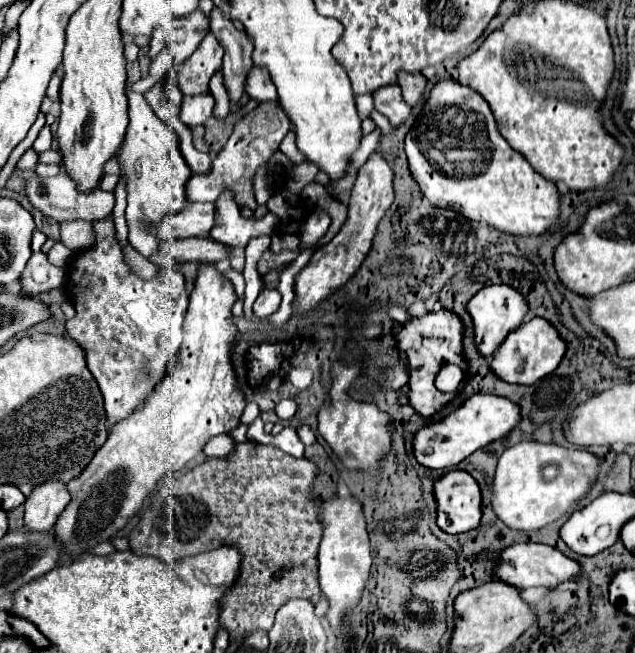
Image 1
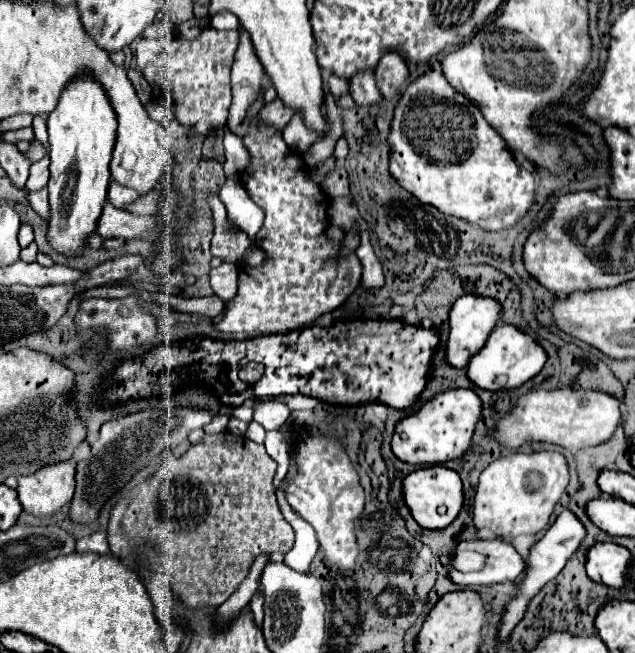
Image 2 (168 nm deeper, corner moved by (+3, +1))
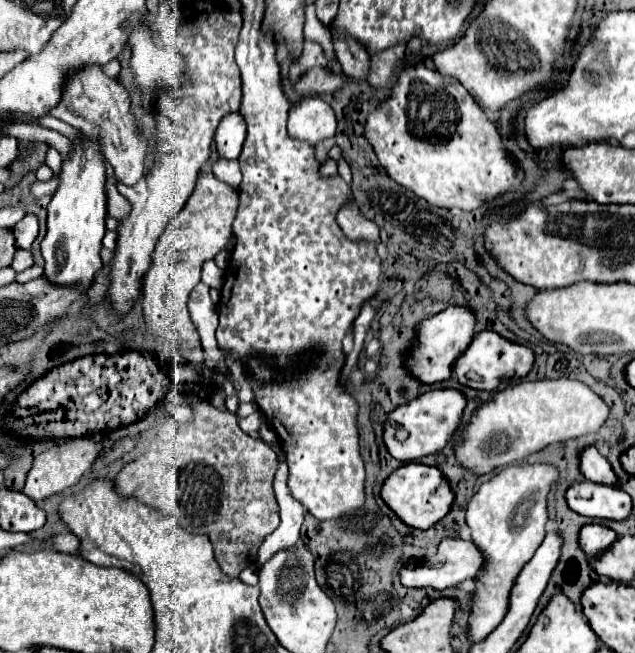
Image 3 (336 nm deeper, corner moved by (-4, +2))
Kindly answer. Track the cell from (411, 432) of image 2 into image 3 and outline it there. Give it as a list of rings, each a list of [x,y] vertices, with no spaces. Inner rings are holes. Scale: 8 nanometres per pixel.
[[[439,389],[439,391],[427,391],[421,397],[409,401],[407,405],[397,407],[395,411],[389,413],[389,417],[385,421],[383,441],[389,449],[389,453],[403,463],[421,459],[425,455],[441,453],[453,441],[455,433],[459,431],[465,405],[467,405],[467,397],[465,397],[463,391],[459,391],[459,389]],[[399,429],[407,431],[407,439],[397,439]]]

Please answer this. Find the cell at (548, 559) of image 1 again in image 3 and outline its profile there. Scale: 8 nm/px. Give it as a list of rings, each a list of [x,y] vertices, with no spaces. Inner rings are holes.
[[[443,539],[437,547],[437,553],[431,557],[425,557],[423,561],[409,563],[401,569],[401,583],[405,587],[435,587],[435,589],[447,589],[455,587],[467,579],[477,579],[477,575],[483,571],[485,557],[481,549],[473,541],[463,539]]]

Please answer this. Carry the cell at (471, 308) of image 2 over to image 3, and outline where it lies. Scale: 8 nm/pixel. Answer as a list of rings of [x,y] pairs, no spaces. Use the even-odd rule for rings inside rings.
[[[467,305],[447,307],[435,317],[419,323],[415,347],[411,349],[411,355],[407,357],[407,367],[411,369],[411,373],[423,383],[437,383],[437,381],[449,379],[453,375],[451,369],[455,361],[461,357],[467,345],[475,339],[475,325],[477,325],[477,315]]]

